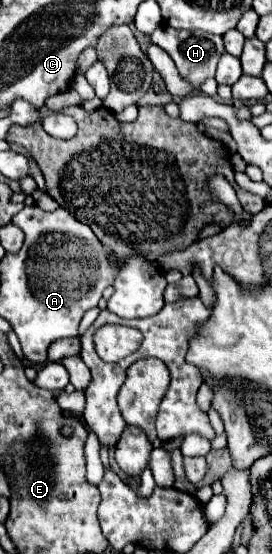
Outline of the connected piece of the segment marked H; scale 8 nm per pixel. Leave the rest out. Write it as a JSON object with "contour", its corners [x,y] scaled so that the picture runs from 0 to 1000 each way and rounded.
{"contour":[[[585,49],[555,63],[555,74],[629,99],[658,135],[710,153],[783,139],[798,110],[827,96],[820,70],[754,56],[651,56],[636,49]]]}

